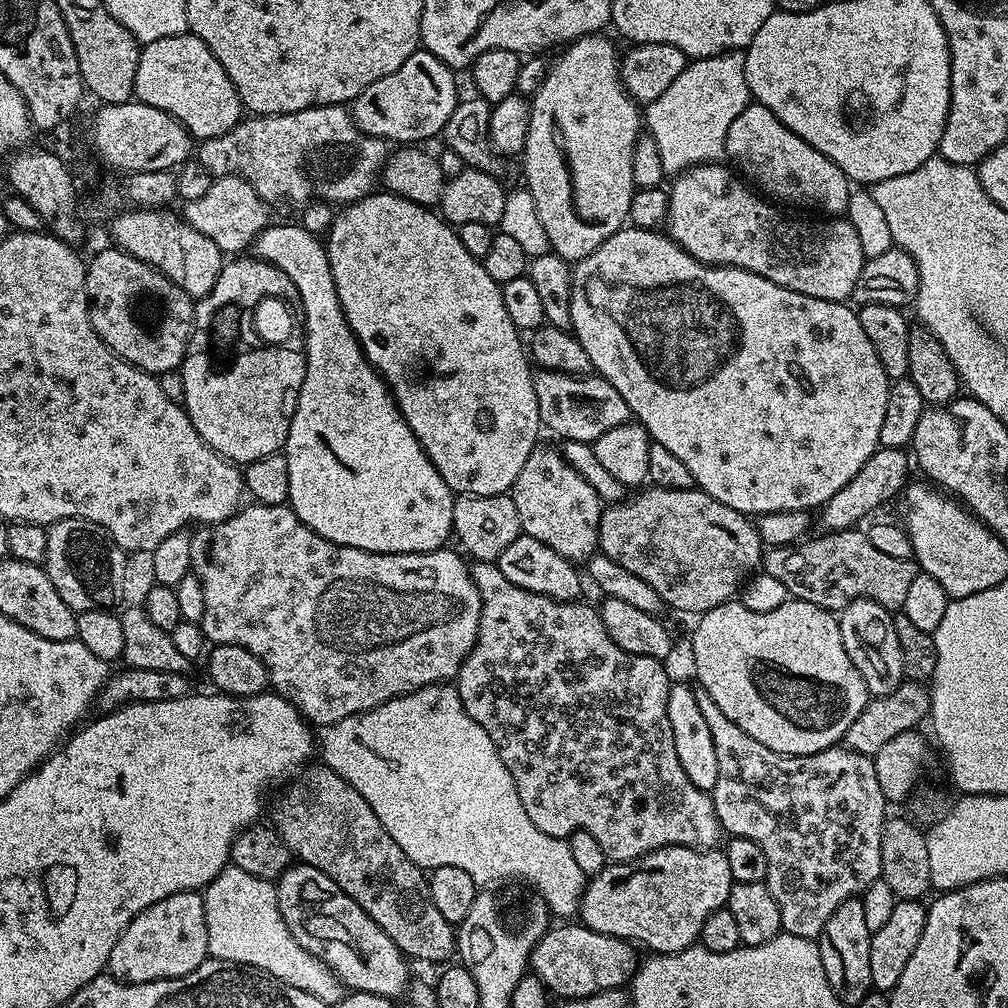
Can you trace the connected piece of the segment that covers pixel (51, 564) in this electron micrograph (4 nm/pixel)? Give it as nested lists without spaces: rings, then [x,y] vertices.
[[[66,518],[47,525],[46,558],[43,569],[50,582],[62,594],[62,602],[75,613],[95,608],[115,609],[123,601],[123,575],[126,574],[126,553],[112,541],[111,535],[89,520]]]

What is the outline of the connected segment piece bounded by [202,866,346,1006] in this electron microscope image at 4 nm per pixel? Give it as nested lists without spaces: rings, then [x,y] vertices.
[[[229,866],[216,875],[202,892],[206,910],[208,954],[213,960],[260,968],[274,978],[314,994],[325,1006],[335,1006],[346,994],[340,979],[314,954],[310,954],[290,934],[278,910],[276,886],[271,880],[254,878],[246,870]]]

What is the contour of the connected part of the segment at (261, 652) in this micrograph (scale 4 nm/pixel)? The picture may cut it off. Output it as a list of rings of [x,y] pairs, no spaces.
[[[252,502],[249,505],[249,508],[241,507],[229,520],[223,520],[211,529],[212,549],[208,552],[208,561],[198,569],[202,592],[206,594],[206,614],[199,622],[205,641],[242,646],[242,650],[250,650],[250,654],[254,654],[254,658],[266,666],[271,691],[290,701],[305,720],[316,726],[342,722],[342,718],[368,712],[374,706],[390,702],[395,696],[405,696],[408,692],[431,684],[451,681],[460,673],[462,662],[478,638],[480,595],[478,586],[474,586],[472,581],[469,565],[464,565],[465,557],[459,551],[451,552],[451,547],[445,546],[435,552],[367,552],[322,538],[300,521],[298,514],[288,504]]]

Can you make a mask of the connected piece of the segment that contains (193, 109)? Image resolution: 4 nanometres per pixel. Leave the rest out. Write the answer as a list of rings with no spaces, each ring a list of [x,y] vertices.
[[[191,34],[158,38],[158,42],[141,47],[134,96],[139,103],[154,106],[182,122],[196,142],[225,136],[241,123],[246,112],[234,82],[222,70],[222,62],[210,54],[210,46],[202,38]]]

